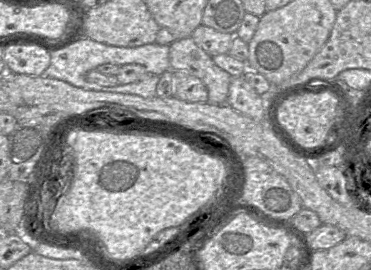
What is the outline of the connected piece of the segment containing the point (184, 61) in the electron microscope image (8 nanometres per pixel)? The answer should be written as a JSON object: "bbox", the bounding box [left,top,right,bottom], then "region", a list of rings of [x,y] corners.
{"bbox":[169,36,232,103],"region":[[[191,36],[169,44],[169,62],[171,70],[186,71],[205,84],[209,103],[226,103],[232,76],[216,65],[212,56],[199,47]]]}

